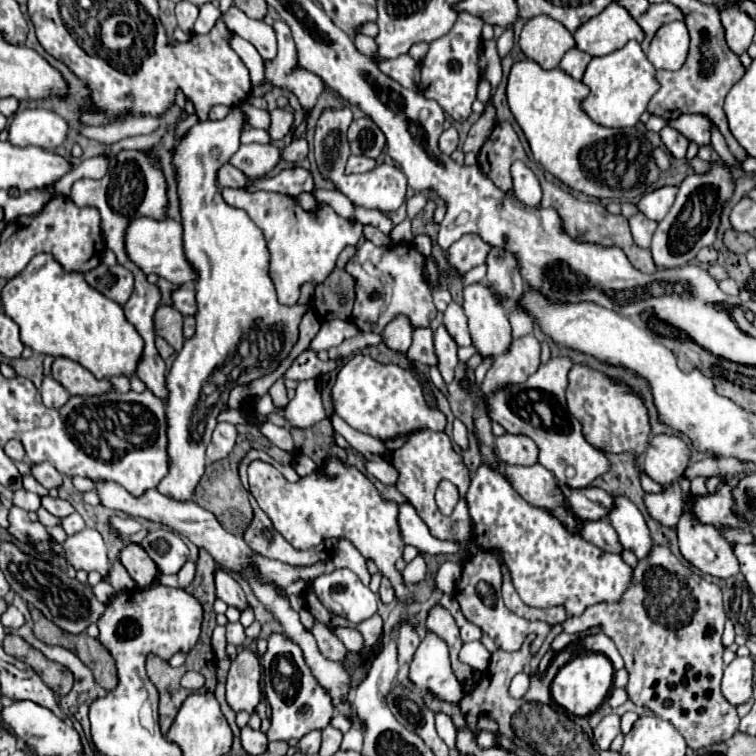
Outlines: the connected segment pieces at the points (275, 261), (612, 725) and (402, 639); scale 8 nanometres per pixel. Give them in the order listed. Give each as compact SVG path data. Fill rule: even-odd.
M223 189L223 199L231 207L247 211L251 221L265 233L265 241L271 253L269 275L277 289L277 297L283 305L295 305L303 283L321 283L335 267L339 253L347 245L357 245L361 237L361 223L349 223L339 217L329 205L321 205L319 211L307 213L301 205L287 195L271 191L245 191L245 189Z
M611 713L603 717L603 721L593 729L593 735L595 735L599 749L609 749L611 741L619 735L619 715Z
M401 625L399 639L397 639L397 649L399 649L399 663L409 663L413 659L413 653L419 645L419 637L409 625Z

